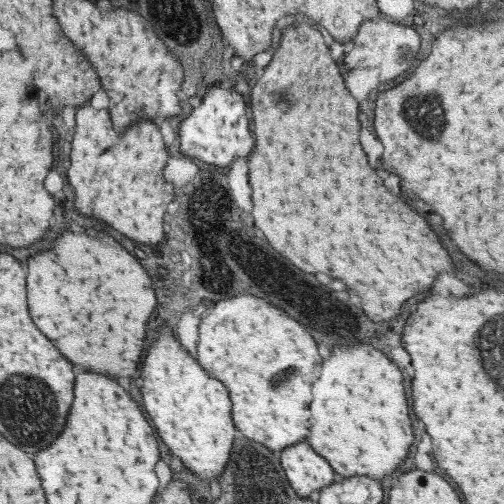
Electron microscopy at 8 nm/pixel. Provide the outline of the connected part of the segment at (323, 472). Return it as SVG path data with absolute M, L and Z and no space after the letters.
M306 440L282 450L280 454L281 466L300 498L308 499L338 477L326 459L318 456Z

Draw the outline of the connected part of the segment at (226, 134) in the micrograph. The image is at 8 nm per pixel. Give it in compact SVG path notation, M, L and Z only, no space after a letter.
M221 84L218 88L211 88L204 99L194 102L192 113L180 120L177 133L180 137L179 150L182 154L198 158L212 166L220 166L225 170L237 158L248 158L254 150L254 138L248 130L244 99L233 88L224 89Z

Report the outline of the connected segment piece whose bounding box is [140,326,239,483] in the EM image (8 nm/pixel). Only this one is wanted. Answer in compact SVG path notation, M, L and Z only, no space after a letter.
M168 326L160 330L160 336L144 358L140 390L144 410L170 452L200 480L210 483L220 478L239 434L231 417L229 392L222 382L206 374L196 358L184 352Z

